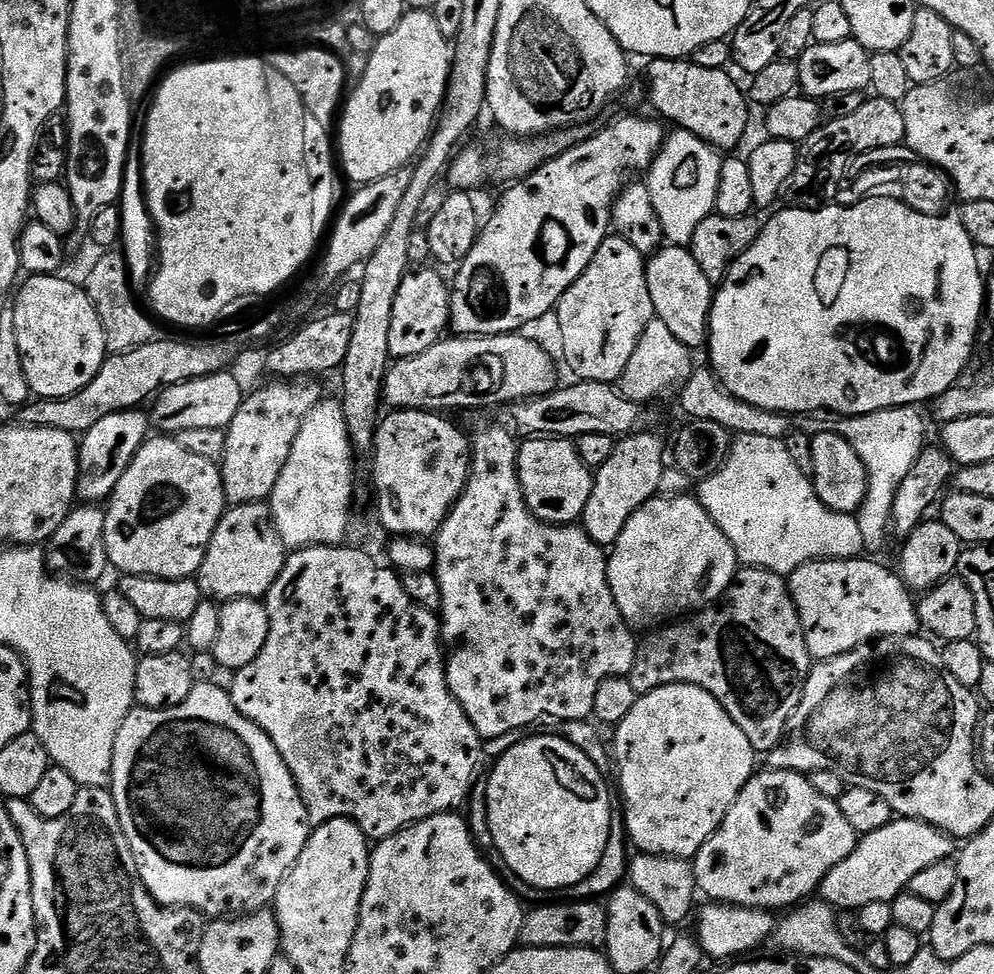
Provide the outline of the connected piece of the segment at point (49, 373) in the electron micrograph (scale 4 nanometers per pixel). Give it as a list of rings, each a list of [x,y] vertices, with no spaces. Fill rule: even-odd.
[[[63,275],[54,276],[33,276],[27,277],[28,281],[24,285],[19,285],[18,291],[15,293],[16,301],[14,301],[14,330],[18,330],[18,354],[22,358],[22,370],[26,370],[26,382],[30,382],[32,387],[32,395],[36,398],[46,400],[65,400],[70,394],[74,394],[78,390],[82,390],[94,378],[94,374],[98,374],[98,370],[103,366],[106,357],[109,355],[108,339],[104,336],[102,330],[102,322],[100,316],[94,310],[94,306],[90,302],[87,291],[83,287],[80,288],[76,284],[71,284],[68,280],[63,280]]]

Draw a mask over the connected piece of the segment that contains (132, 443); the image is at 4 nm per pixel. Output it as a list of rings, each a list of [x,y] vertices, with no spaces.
[[[129,410],[102,418],[102,422],[90,426],[90,430],[79,437],[76,494],[85,505],[99,505],[116,491],[118,482],[122,482],[122,474],[126,474],[130,462],[134,462],[138,450],[149,439],[148,428],[150,429],[150,416],[147,411]]]

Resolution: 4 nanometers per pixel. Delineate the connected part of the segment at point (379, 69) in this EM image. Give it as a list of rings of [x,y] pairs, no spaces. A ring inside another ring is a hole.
[[[428,10],[405,11],[402,22],[377,39],[365,77],[347,93],[338,116],[338,164],[356,186],[407,169],[423,153],[446,104],[453,51]]]

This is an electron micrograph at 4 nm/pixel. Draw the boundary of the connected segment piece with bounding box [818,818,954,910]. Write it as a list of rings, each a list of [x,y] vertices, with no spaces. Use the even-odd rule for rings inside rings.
[[[893,818],[886,826],[882,826],[882,830],[874,830],[857,839],[856,849],[845,860],[838,862],[838,866],[834,866],[834,870],[830,870],[830,874],[826,874],[826,878],[820,883],[819,899],[837,910],[859,910],[870,902],[891,902],[898,893],[907,889],[914,874],[926,870],[926,866],[934,866],[934,862],[949,859],[953,855],[952,844],[954,845],[953,837],[940,828],[930,826],[921,820]]]

